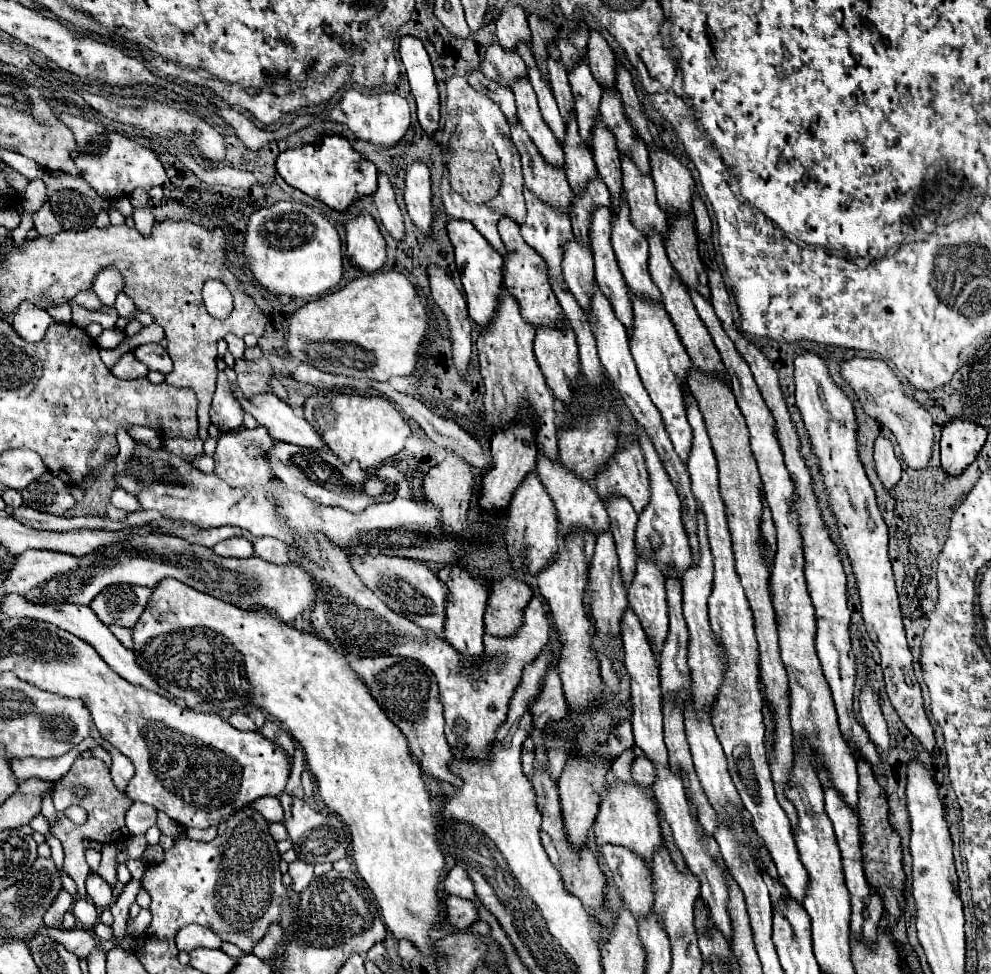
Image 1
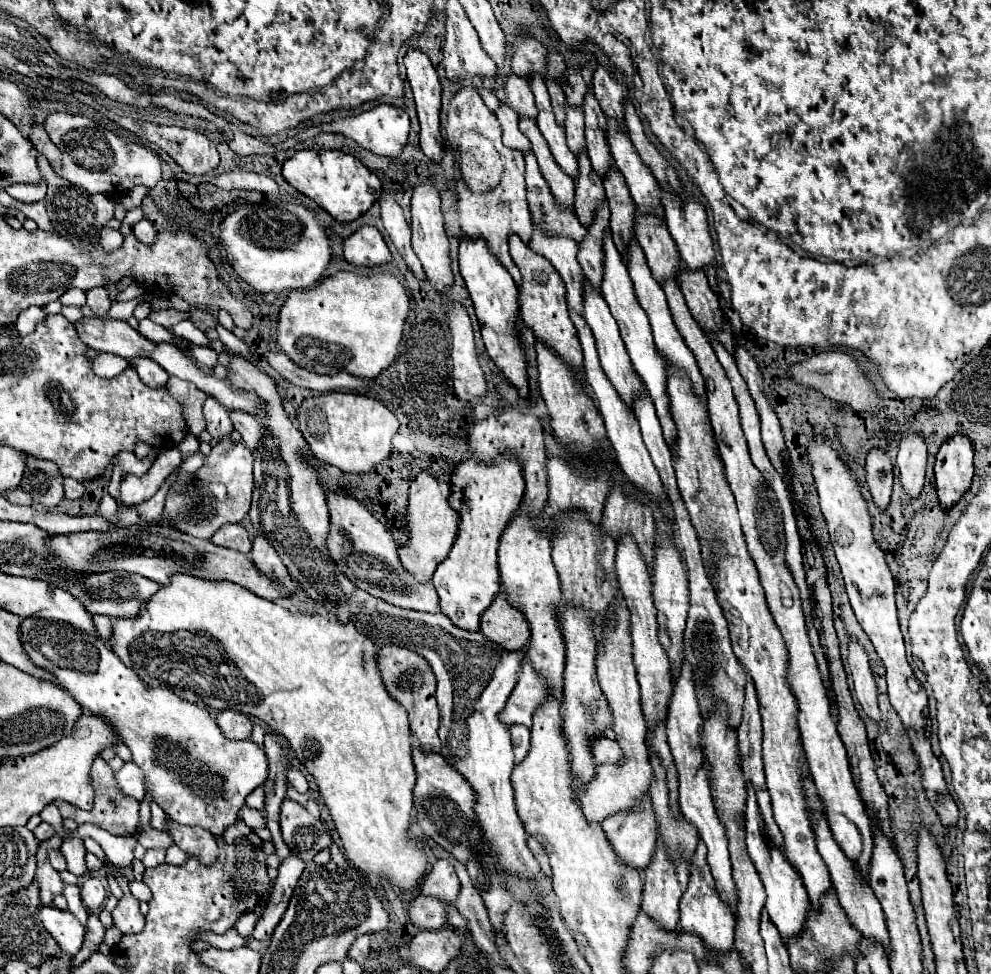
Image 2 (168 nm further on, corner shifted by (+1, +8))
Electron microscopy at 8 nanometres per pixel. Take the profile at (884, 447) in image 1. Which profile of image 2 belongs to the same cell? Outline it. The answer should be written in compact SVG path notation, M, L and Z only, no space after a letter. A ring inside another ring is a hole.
M872 450L866 458L866 488L874 504L884 512L892 494L892 462L882 450Z

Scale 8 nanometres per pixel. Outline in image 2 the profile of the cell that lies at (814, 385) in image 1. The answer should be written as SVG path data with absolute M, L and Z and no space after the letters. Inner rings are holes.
M816 436L812 440L812 446L808 450L808 458L812 462L812 474L814 474L818 496L820 496L820 508L822 508L822 514L826 518L830 540L832 540L832 546L834 546L834 554L838 558L840 570L842 570L846 594L850 598L852 610L854 610L860 626L868 634L876 654L880 656L880 660L886 668L888 698L890 698L892 708L898 712L898 716L900 716L900 720L902 720L902 724L904 724L904 728L910 736L912 750L918 758L926 798L932 804L932 808L936 810L942 826L954 828L958 824L958 818L960 818L958 806L956 806L954 798L950 796L950 792L946 788L942 766L940 766L938 758L934 756L934 752L930 748L930 736L928 736L930 720L928 720L926 690L920 688L920 692L914 694L908 688L908 678L914 678L914 672L912 672L912 668L906 660L904 640L902 640L902 632L900 632L900 626L898 626L896 598L894 598L894 578L892 578L888 564L884 560L884 552L878 548L878 544L872 536L872 522L870 522L870 516L868 516L866 502L864 502L864 498L858 490L854 476L844 466L844 462L840 462L838 454L828 446L828 442L824 438Z

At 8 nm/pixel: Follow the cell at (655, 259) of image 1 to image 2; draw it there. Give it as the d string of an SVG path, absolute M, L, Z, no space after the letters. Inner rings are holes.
M668 280L662 288L666 292L676 328L680 330L688 348L694 352L698 368L704 376L710 422L714 426L714 438L718 438L718 450L722 454L722 462L726 466L726 480L730 482L730 490L736 498L746 546L760 574L768 608L786 642L786 650L790 650L790 690L794 690L794 696L798 698L798 728L802 730L802 746L806 746L806 762L810 762L810 774L814 774L814 784L824 802L826 816L830 818L830 828L836 842L840 844L844 854L848 854L850 860L856 862L858 870L868 878L866 864L870 864L870 854L872 854L872 830L870 830L872 822L858 794L858 788L854 786L846 748L838 736L836 722L830 718L830 698L826 694L826 688L822 686L822 678L818 678L818 664L814 662L814 652L810 650L810 638L806 638L806 620L802 618L802 604L800 604L802 600L798 594L798 586L794 586L794 578L790 570L786 570L786 558L784 558L786 538L782 528L782 510L778 506L778 498L770 488L770 484L766 482L766 478L762 478L760 470L750 460L746 438L742 434L742 426L738 418L738 404L734 400L730 380L724 374L706 334L692 318L678 284Z

